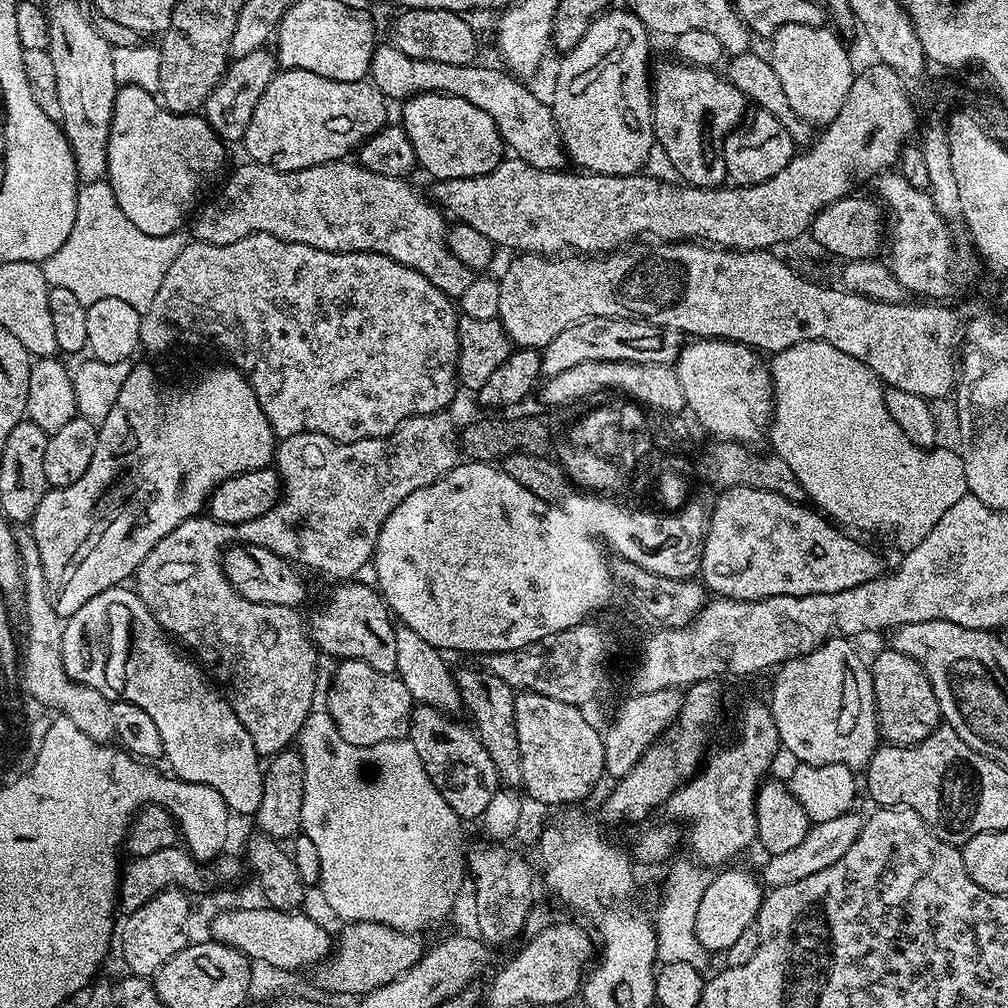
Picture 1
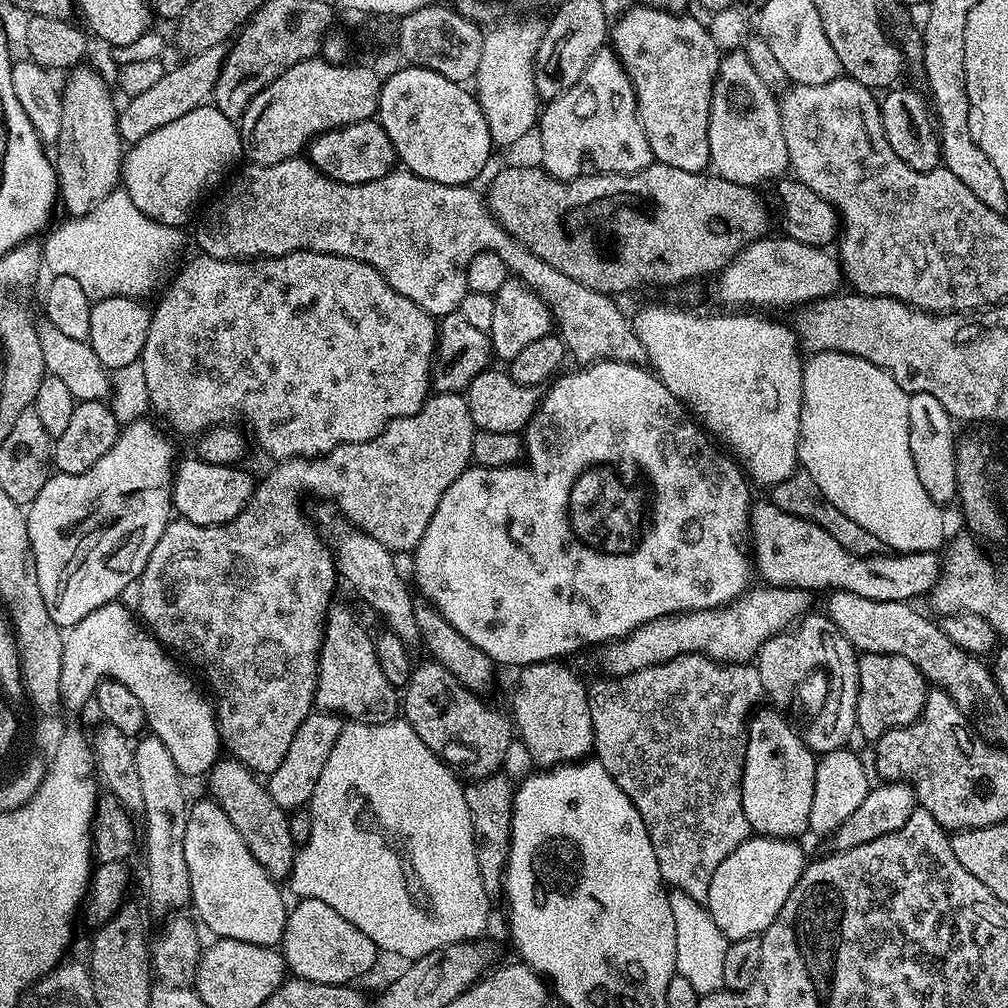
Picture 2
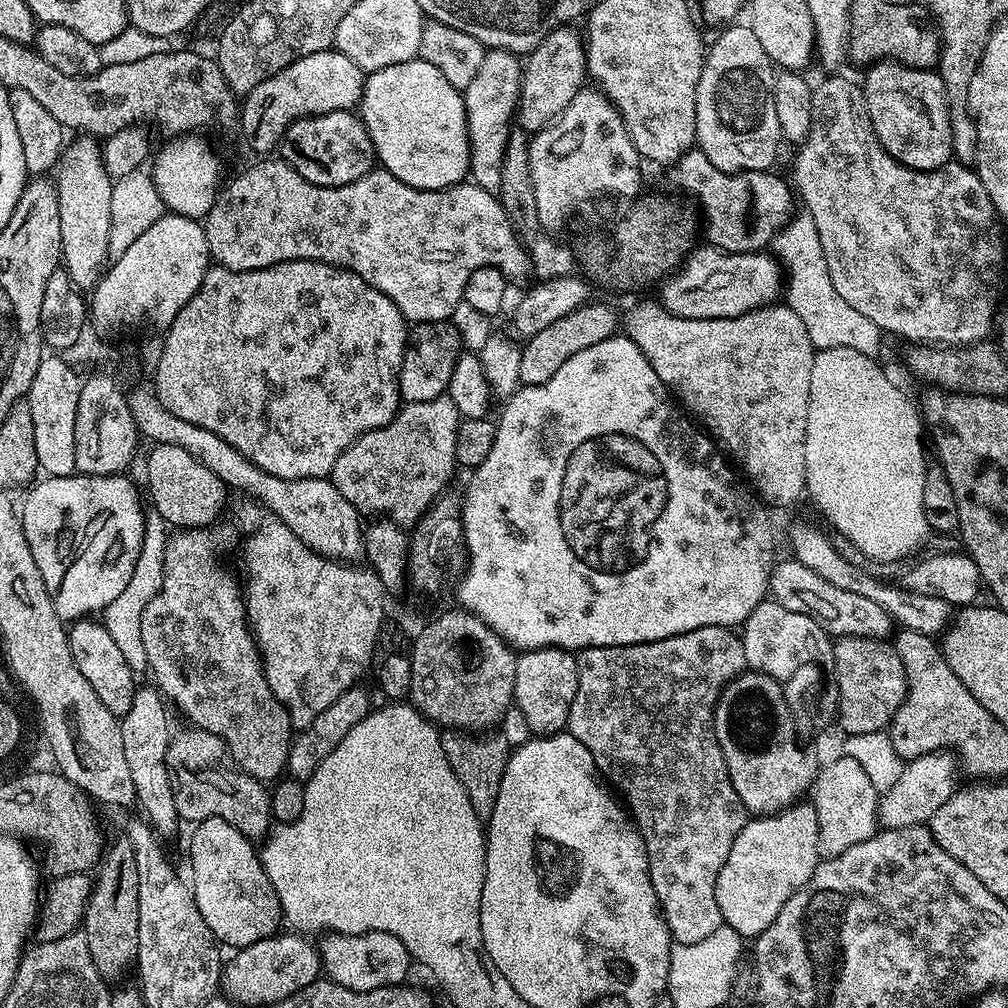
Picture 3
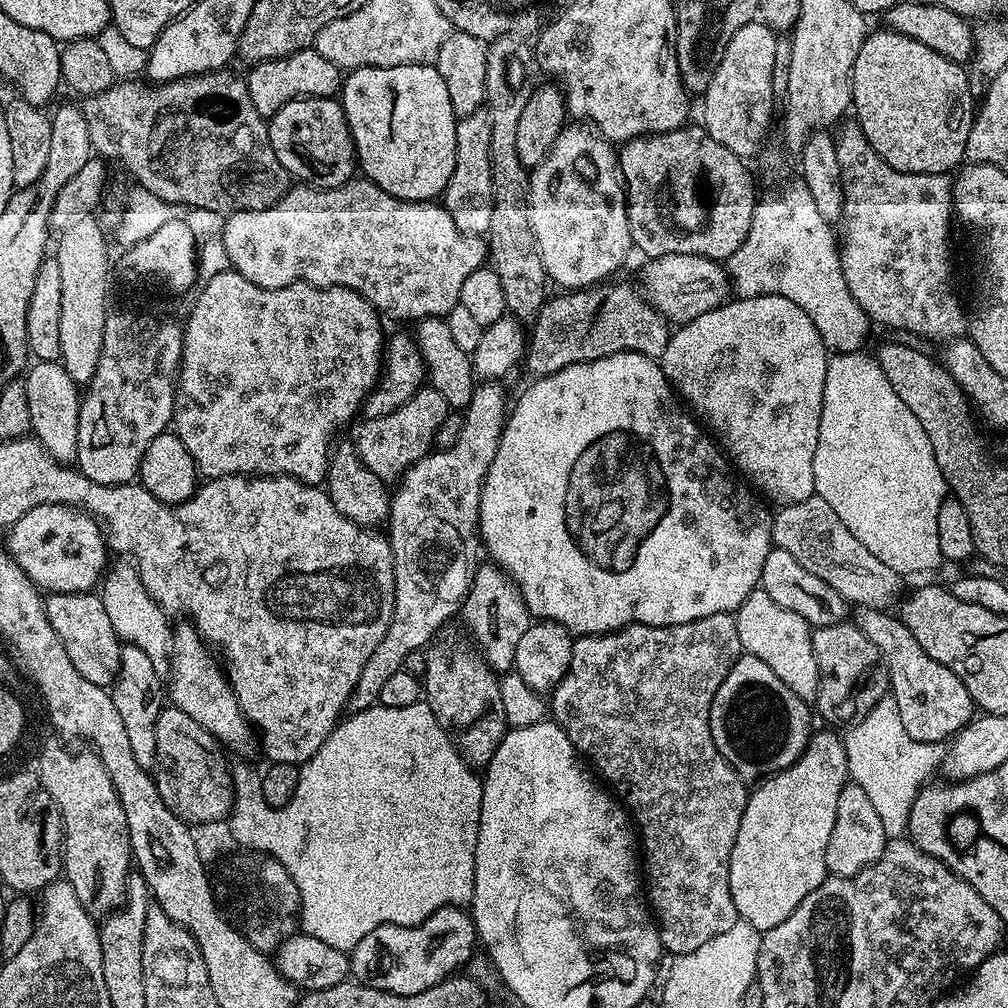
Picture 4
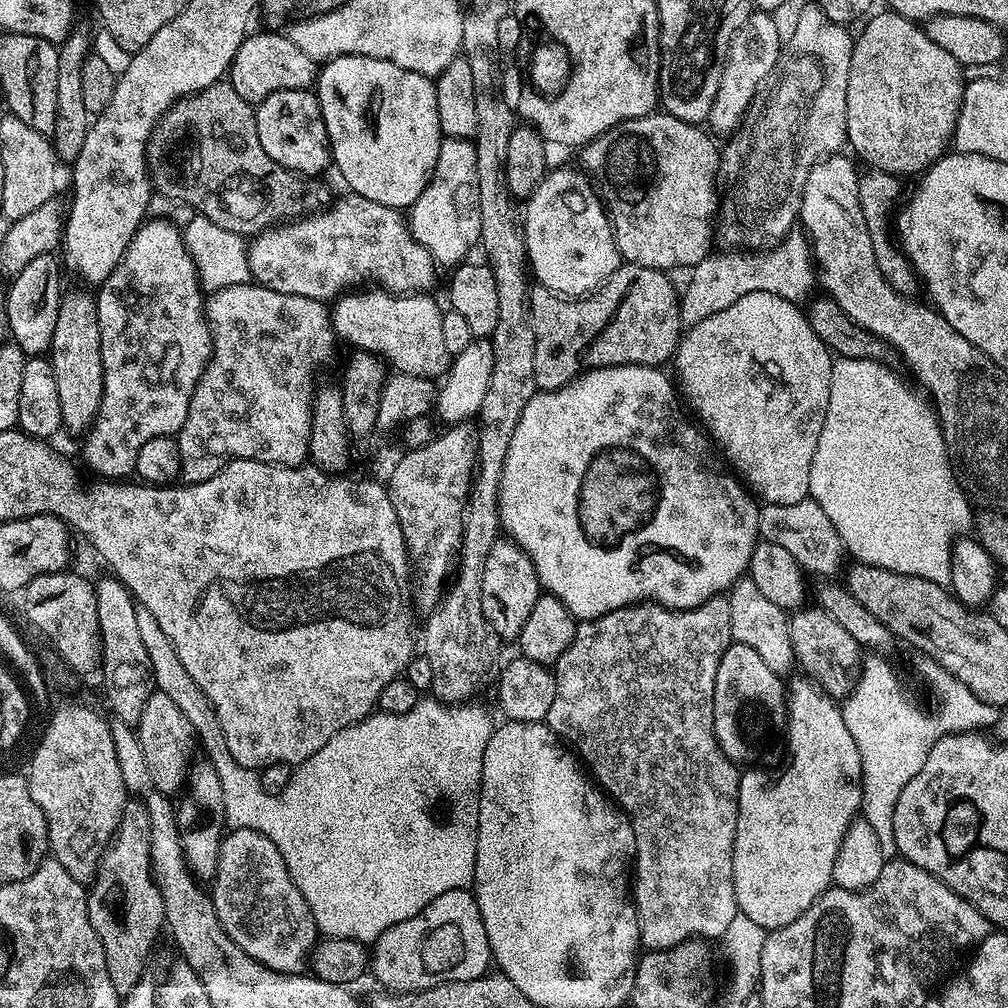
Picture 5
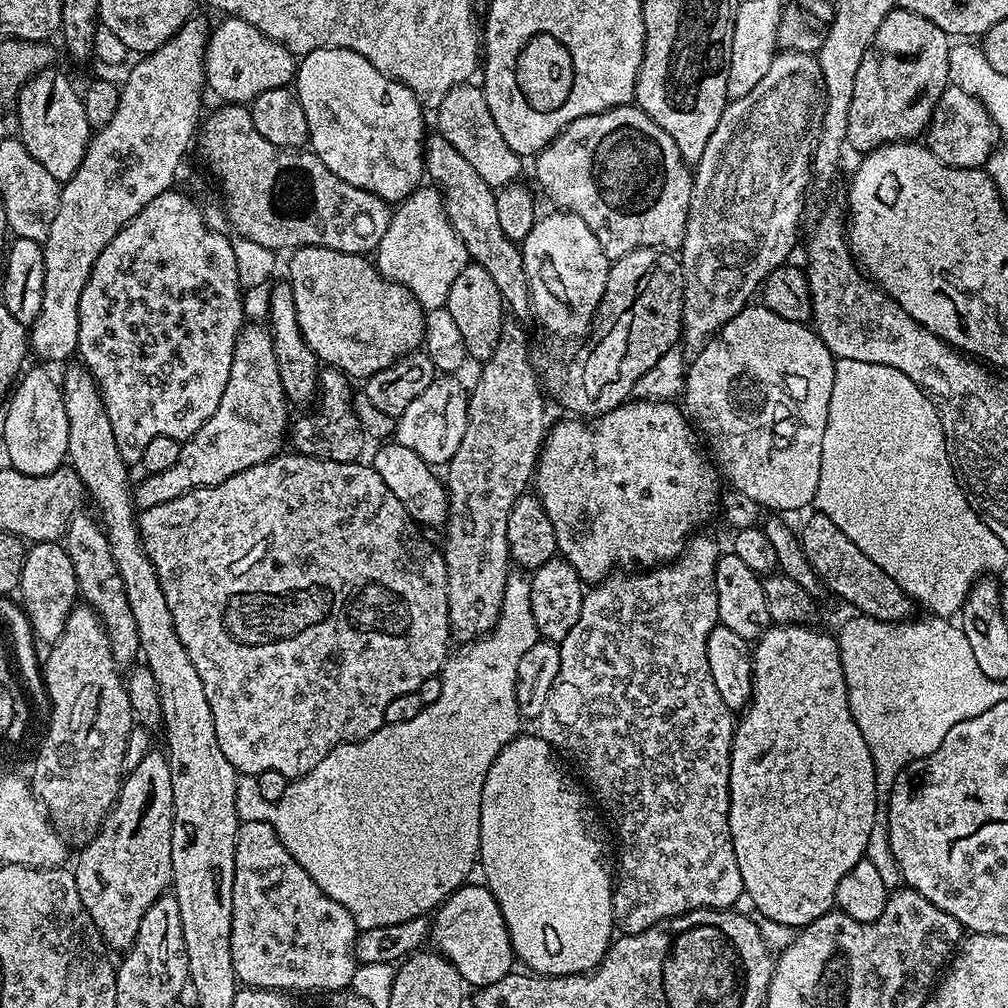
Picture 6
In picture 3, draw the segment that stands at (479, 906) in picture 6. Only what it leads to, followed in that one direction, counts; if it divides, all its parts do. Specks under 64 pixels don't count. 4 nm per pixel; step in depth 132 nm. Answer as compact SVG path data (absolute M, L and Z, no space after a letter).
M359 932L353 936L328 934L325 937L325 940L321 944L318 944L320 962L327 979L334 981L335 984L341 984L350 990L365 992L366 990L374 990L375 988L400 986L407 981L404 979L408 976L410 957L406 946L402 946L402 942L394 934L390 934L389 932Z

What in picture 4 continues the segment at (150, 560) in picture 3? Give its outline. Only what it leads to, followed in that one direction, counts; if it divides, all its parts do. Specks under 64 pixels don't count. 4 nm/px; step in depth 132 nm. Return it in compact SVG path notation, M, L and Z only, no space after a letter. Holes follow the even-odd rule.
M120 558L107 569L102 580L102 599L106 606L106 615L114 625L116 635L127 643L138 646L138 650L146 650L146 658L154 662L154 670L162 677L170 672L170 649L172 646L173 629L168 628L169 617L163 608L154 602L154 598L142 586L142 578L138 574L131 559ZM113 567L113 568L112 568ZM112 568L112 569L111 569Z

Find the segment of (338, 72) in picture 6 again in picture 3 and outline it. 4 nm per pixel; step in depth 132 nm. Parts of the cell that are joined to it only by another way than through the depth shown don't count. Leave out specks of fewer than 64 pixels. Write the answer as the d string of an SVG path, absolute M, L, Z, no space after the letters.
M414 59L367 73L358 115L370 134L379 167L418 190L453 188L469 175L470 142L461 89L450 86L442 70Z

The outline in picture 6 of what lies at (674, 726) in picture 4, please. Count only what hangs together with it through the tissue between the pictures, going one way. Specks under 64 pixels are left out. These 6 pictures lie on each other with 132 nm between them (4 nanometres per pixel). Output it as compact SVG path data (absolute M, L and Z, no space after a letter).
M704 534L693 535L692 539L684 547L684 553L676 557L675 560L659 565L647 570L636 570L631 574L613 575L611 578L589 587L584 594L582 602L582 614L578 614L578 622L574 622L574 630L566 634L566 638L559 641L560 646L560 665L558 666L558 678L554 678L554 686L550 690L550 698L546 698L546 706L542 706L542 714L538 718L538 735L540 735L547 744L552 745L553 749L561 753L569 752L574 759L580 763L580 768L584 771L584 776L590 783L596 787L598 795L604 799L606 807L612 811L612 816L616 819L616 832L620 835L620 876L615 881L612 889L612 919L617 929L623 930L627 935L633 936L639 932L645 932L647 928L655 928L659 924L671 918L671 916L680 916L684 912L693 912L699 908L718 908L721 910L731 909L744 896L744 883L742 874L738 870L738 858L734 854L734 842L730 838L730 822L728 821L728 807L730 806L730 758L732 757L732 733L734 731L734 712L722 702L722 694L718 694L718 686L714 686L714 674L710 674L710 658L706 658L706 642L710 638L710 630L714 630L720 623L718 614L718 590L716 589L716 562L722 555L722 548L716 545L716 540L712 536L700 536Z

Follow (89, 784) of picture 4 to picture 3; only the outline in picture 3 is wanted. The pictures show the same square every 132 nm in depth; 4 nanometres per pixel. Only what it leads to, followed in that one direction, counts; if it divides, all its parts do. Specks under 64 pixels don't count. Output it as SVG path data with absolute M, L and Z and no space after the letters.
M126 838L103 849L84 911L82 934L90 946L94 966L105 981L118 979L124 967L135 961L138 950L138 862L134 862L134 846L130 846Z

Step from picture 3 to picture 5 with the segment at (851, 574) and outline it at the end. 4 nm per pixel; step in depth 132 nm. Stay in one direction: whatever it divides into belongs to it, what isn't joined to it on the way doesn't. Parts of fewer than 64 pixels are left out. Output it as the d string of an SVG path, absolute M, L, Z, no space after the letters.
M809 498L802 502L794 502L790 506L764 504L760 509L758 526L760 540L769 540L782 546L782 550L788 551L805 573L813 572L813 577L816 578L832 578L837 575L842 545L838 538L838 530L834 530L834 522L826 518L826 513L822 506L818 506L818 502Z

